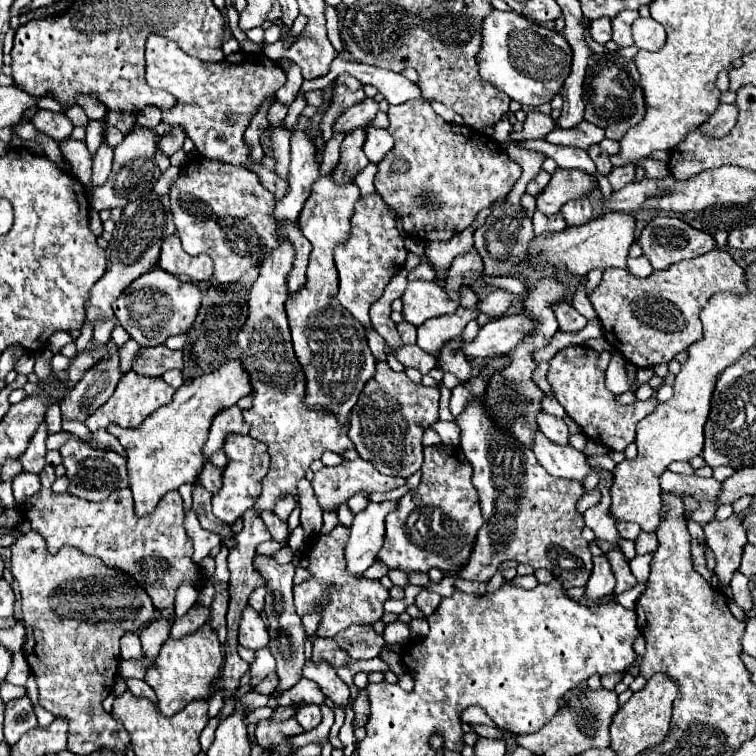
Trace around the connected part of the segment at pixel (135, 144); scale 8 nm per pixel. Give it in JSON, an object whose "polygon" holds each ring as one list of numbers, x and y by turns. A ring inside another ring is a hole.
{"polygon":[[135,128,125,136,125,140,115,146,115,156,113,156,113,170,105,182,105,186,97,186,91,190,91,208,97,212,105,208,125,208,133,198,139,198,141,194,151,192,153,184,159,180,161,170,153,162,153,154,157,150,157,134,149,128]]}

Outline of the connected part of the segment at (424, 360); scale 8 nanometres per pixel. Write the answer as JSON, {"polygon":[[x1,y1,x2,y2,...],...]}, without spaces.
{"polygon":[[403,344,401,348,391,348,391,346,387,346,387,348,391,350,391,354,393,354,397,360,401,360,405,366,413,366,413,368,421,370,421,374,427,374,427,372,435,366,435,358,429,356,427,352,423,352,417,344,413,344,413,346]]}

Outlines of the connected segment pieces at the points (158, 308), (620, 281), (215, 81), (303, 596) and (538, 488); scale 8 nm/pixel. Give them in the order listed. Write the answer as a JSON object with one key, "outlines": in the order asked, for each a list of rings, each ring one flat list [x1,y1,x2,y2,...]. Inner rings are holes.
{"outlines":[[[153,268,131,282,131,286,121,294,121,298,113,302,113,310,119,324,131,334,131,338,139,346,157,346,163,344,167,336,187,332,197,316,199,304,201,292,195,284,181,282,173,274]],[[715,248,705,256,677,262,667,270,653,270,653,274,647,278,637,278,629,270,609,268,603,272,603,280,597,286,597,290,589,296,589,300,593,302,593,308,601,320,605,340,637,368,651,368,661,362,673,360,675,354,685,352,691,344,701,340,703,326,699,320,699,312,717,292,731,292,743,296,747,294,747,286,745,286,745,270,729,256,729,252]],[[155,34,147,38,145,58,147,82,153,88,167,90,177,98,175,108,163,112,163,122,169,126,183,126,203,156,235,166,247,164,249,148,243,142,243,132,259,104,285,84,285,72,281,66,261,52,235,52,221,62,203,62,185,54,169,38]],[[337,524,333,532,329,534,317,534,311,538,311,548,307,552,309,566,307,570,311,572,311,578,299,586,293,588,293,598,295,598,295,608,297,614,313,614,317,606,321,606,319,616,319,628,317,634,323,638,333,638,337,632,345,630,351,624,373,624,381,620,383,616,383,602,389,598,387,588,379,580,365,578,361,574,349,574,347,570,347,560,345,560,345,544,349,540,349,526],[325,594,331,596,331,600,325,598]],[[473,398,469,406,463,410,463,414,457,418,457,424,461,428,461,450,469,464,473,466,473,486,479,492,481,502,481,514,485,524,479,528,473,552,467,560,467,564,455,574,455,578,463,580,477,580,483,582,495,574,495,570,507,562,517,560,519,564,529,564,533,568,547,568,553,572,555,580,563,588,575,588,585,586,589,580,591,568,593,568,593,556,589,552,587,540,581,536,585,522,583,516,575,510,575,502,583,496,583,484,581,482,569,482,565,478,551,476,541,468,535,454,529,448,523,448,511,434,505,434,493,422,487,418,481,398]]]}

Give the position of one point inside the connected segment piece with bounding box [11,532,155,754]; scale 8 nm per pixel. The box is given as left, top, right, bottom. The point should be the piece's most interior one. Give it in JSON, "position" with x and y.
{"position":[75,610]}

